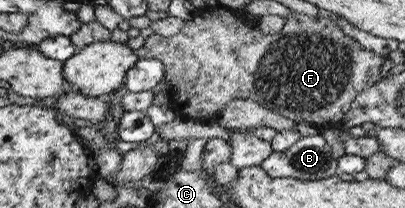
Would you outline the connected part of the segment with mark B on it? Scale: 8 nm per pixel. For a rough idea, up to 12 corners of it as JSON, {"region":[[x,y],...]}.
{"region":[[320,132],[272,151],[259,166],[273,179],[311,181],[339,172]]}

